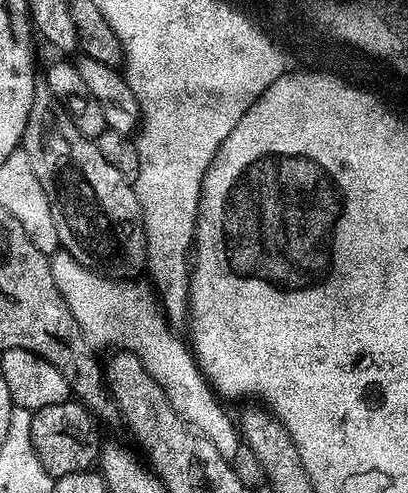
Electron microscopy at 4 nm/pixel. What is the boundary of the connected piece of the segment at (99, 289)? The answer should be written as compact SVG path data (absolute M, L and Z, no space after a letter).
M64 251L52 254L49 266L51 279L55 279L55 287L59 287L59 295L63 295L71 315L75 315L75 323L79 323L79 331L83 331L90 346L114 345L114 350L134 353L143 367L147 367L151 379L163 387L167 403L171 403L189 428L203 434L223 459L235 462L237 453L243 449L243 442L234 418L232 421L228 411L221 406L222 398L212 384L205 383L202 389L196 389L197 380L203 377L197 357L171 333L173 331L162 312L154 302L153 306L145 298L144 291L132 289L132 284L109 281L98 273L87 271Z

